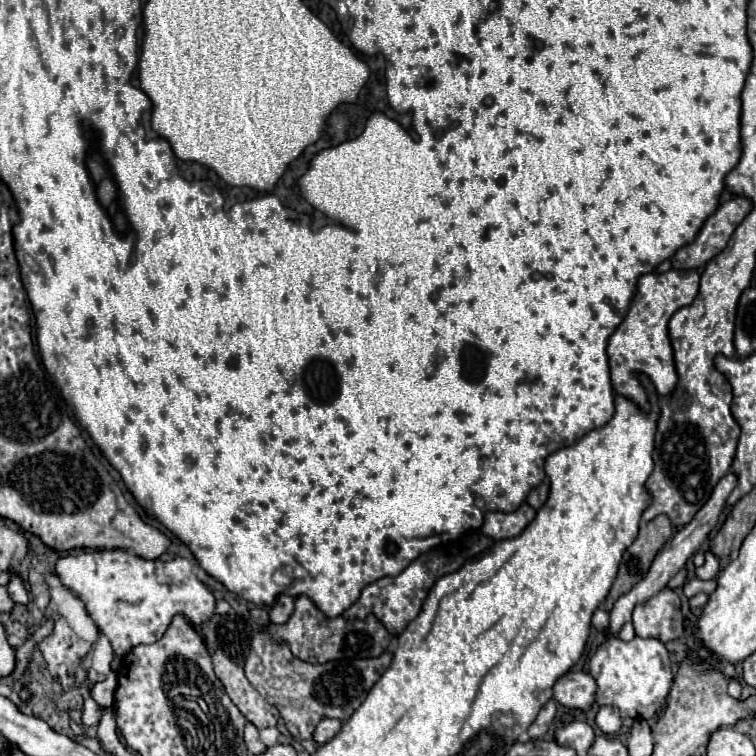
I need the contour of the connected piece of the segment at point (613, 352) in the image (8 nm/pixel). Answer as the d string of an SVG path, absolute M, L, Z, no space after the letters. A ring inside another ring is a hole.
M668 270L664 274L644 274L638 280L638 288L634 300L630 302L628 314L622 324L610 336L608 342L608 360L610 374L616 394L632 400L640 410L650 410L650 398L646 388L640 382L640 374L648 376L658 396L666 396L678 382L678 374L674 368L674 354L668 338L668 320L670 316L688 304L698 294L700 274L696 270Z

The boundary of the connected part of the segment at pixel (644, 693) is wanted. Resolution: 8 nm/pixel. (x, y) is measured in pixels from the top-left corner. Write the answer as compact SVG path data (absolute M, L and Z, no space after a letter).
M636 636L630 642L624 642L620 638L608 638L592 656L590 660L590 674L598 684L596 690L596 704L598 706L614 706L620 710L620 716L626 718L642 718L642 720L650 720L662 706L664 700L670 692L672 686L672 670L670 670L670 658L668 658L668 650L666 646L656 640L656 638L640 638Z

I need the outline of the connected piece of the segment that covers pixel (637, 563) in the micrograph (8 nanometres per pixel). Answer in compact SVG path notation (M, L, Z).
M656 516L654 520L650 520L650 524L642 526L642 530L640 530L638 538L634 540L634 544L624 552L618 576L616 576L616 580L612 584L610 594L604 600L604 610L610 612L616 598L620 594L628 592L636 582L640 582L646 576L656 552L670 538L672 538L672 524L670 524L668 516Z

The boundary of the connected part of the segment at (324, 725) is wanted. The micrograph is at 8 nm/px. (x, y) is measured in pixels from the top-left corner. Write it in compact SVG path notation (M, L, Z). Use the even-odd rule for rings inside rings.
M324 718L318 726L316 726L316 732L314 732L314 740L318 744L326 744L328 740L332 740L342 728L342 722L340 720L334 720L334 718Z

